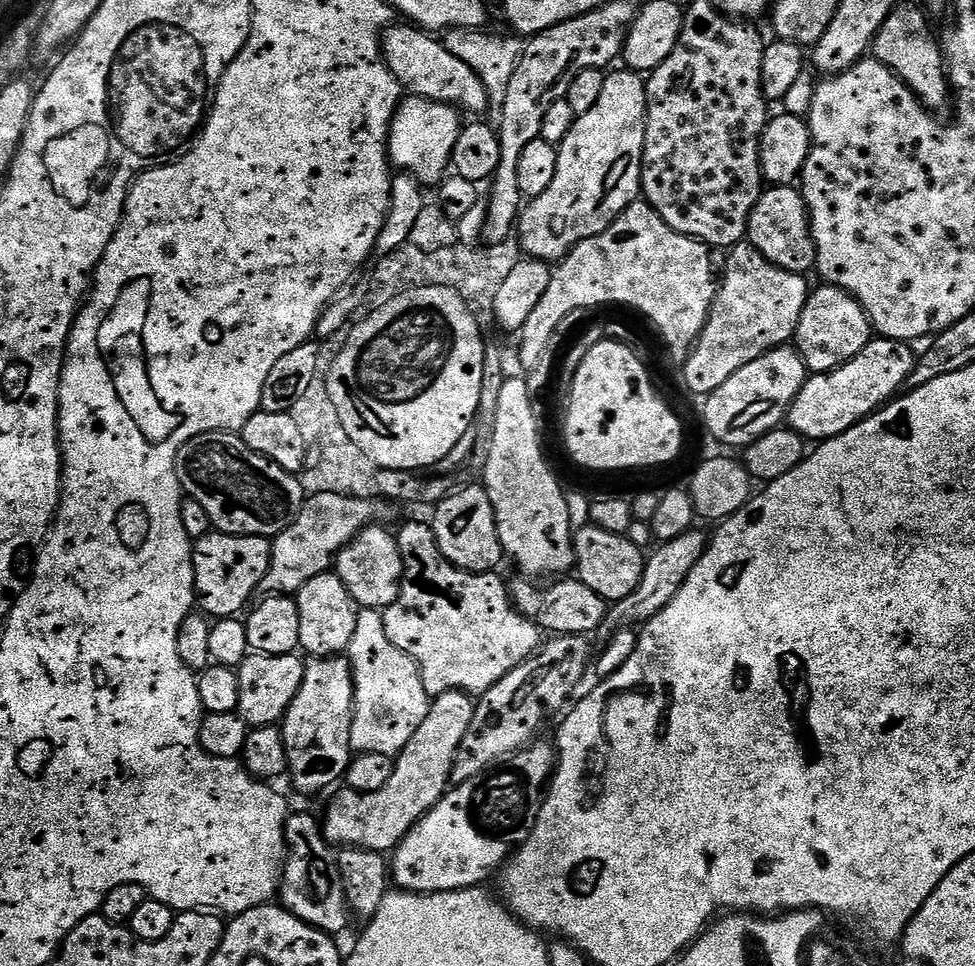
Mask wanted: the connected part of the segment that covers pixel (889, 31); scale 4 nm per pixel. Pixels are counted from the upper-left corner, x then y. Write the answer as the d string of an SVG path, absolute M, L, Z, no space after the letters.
M901 2L882 22L870 52L881 64L899 76L902 83L933 114L941 114L954 104L954 89L946 67L941 41L928 25L929 13L919 3Z

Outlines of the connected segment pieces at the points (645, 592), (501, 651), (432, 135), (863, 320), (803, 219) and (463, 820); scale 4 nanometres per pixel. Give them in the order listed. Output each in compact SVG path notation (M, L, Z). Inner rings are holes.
M693 530L682 534L682 538L663 541L659 545L660 549L653 556L649 555L645 559L644 573L636 589L626 598L615 601L609 607L606 618L600 623L599 639L602 638L601 641L607 642L612 639L614 632L620 632L623 628L632 628L636 625L643 626L653 620L663 608L670 606L674 594L682 590L686 578L692 573L694 566L698 566L704 549L708 547L709 539L709 533Z
M412 520L395 533L398 554L402 558L404 580L400 583L398 598L383 609L386 638L398 646L420 668L424 689L429 698L444 692L483 694L492 689L510 670L541 647L541 629L534 620L528 620L512 605L509 585L495 571L467 572L456 568L442 554L431 523Z
M414 95L401 99L392 116L392 126L388 129L388 158L391 167L409 172L421 185L439 185L449 171L452 151L460 137L461 127L461 113L450 104L439 104Z
M820 286L809 295L806 306L796 327L794 347L804 359L809 373L832 372L850 362L874 339L872 321L864 312L863 306L850 293L840 288Z
M772 186L761 191L760 200L748 219L746 240L782 270L811 273L816 266L816 247L803 191L796 186Z
M469 784L449 787L444 797L391 853L390 880L399 891L421 894L457 892L487 885L487 880L501 871L510 856L509 845L480 840L480 836L472 832L472 824L468 824L468 796L472 796Z

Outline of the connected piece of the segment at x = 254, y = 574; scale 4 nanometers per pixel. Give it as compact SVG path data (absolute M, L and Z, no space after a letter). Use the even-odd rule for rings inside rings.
M215 530L209 532L195 541L192 549L199 607L212 618L232 618L240 611L243 613L249 607L248 599L257 595L271 561L272 546L263 536L228 536Z

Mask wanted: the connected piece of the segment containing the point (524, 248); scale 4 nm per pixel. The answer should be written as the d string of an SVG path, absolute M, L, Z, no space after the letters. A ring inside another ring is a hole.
M609 71L598 102L586 114L576 117L570 134L558 145L558 170L554 182L542 194L531 197L518 221L521 253L533 260L559 262L586 238L602 234L641 195L640 167L644 161L644 123L648 117L648 90L641 73Z

